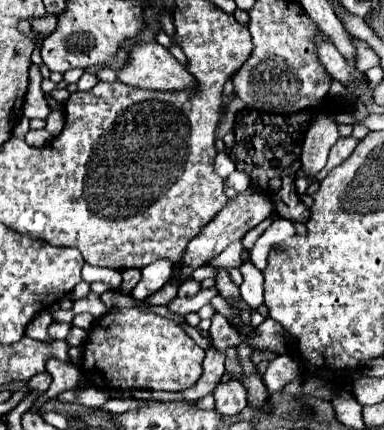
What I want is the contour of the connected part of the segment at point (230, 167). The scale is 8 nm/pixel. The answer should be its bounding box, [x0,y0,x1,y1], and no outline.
[215,152,235,178]

